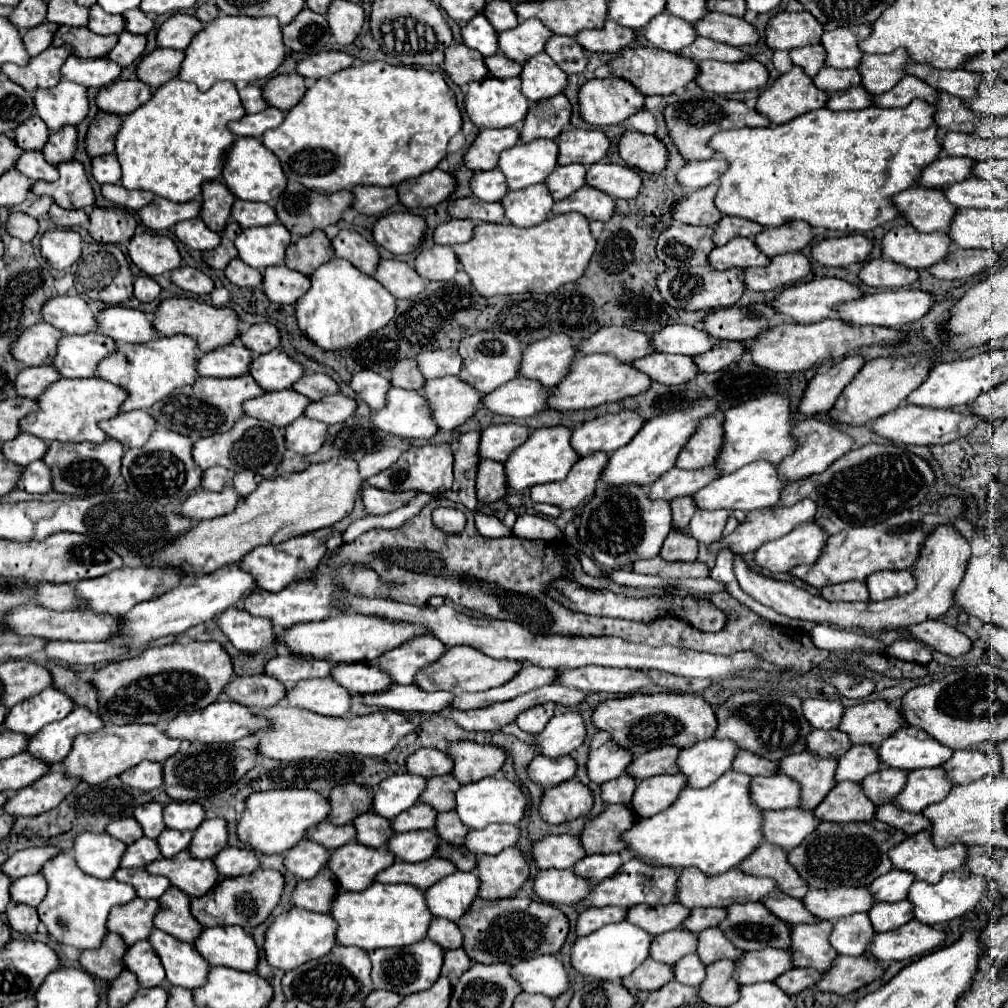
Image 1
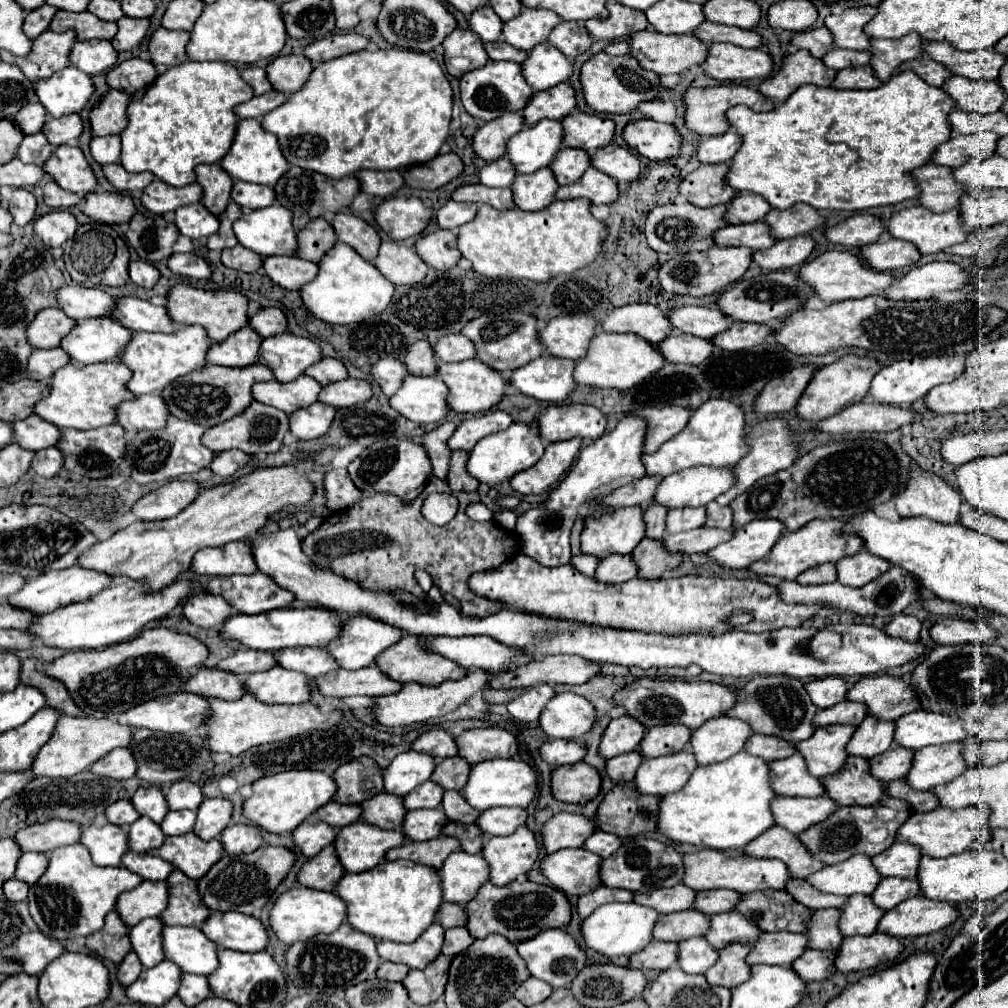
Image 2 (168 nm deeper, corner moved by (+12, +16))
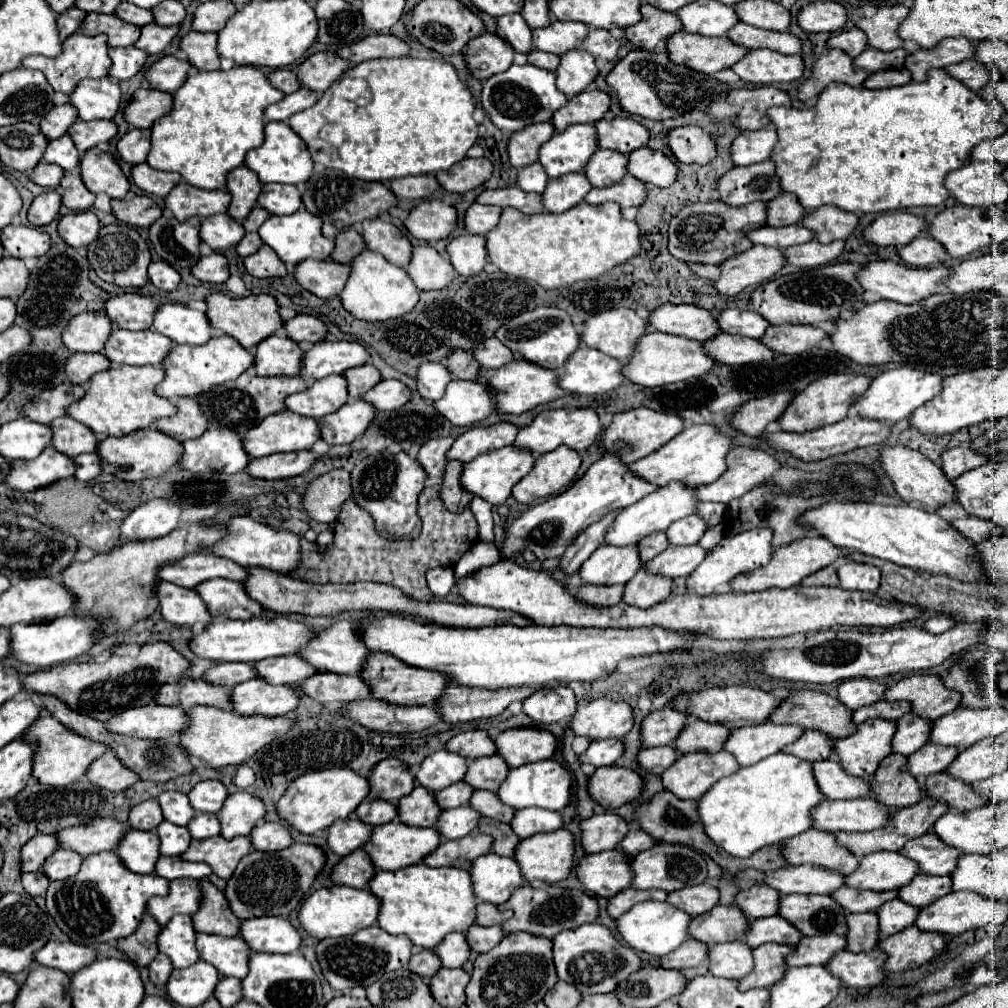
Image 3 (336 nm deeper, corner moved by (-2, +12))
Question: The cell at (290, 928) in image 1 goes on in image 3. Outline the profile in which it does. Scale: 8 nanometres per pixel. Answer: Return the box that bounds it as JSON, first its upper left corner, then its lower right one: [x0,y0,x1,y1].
[299,884,379,940]

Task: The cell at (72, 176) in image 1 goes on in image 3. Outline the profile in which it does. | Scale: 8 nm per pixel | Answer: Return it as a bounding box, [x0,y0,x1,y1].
[81,148,129,198]

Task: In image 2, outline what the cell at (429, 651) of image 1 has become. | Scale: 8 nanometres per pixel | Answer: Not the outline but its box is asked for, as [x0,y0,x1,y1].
[327,616,403,670]

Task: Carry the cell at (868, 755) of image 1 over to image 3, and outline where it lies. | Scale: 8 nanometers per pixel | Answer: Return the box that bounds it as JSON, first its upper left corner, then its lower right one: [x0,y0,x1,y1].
[893,714,933,756]

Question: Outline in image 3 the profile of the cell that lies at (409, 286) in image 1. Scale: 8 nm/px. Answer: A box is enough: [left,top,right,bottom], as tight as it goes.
[407,246,457,290]

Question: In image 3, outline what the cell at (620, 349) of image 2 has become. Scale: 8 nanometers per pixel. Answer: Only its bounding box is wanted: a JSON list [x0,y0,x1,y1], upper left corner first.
[625,332,717,388]

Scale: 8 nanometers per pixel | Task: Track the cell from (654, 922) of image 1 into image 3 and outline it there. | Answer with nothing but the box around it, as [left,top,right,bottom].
[667,882,719,916]

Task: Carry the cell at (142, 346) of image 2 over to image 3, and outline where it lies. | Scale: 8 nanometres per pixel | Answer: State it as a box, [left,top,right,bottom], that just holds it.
[157,334,253,400]

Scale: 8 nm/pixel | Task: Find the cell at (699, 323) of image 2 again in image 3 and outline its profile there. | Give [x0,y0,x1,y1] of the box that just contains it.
[719,308,769,338]

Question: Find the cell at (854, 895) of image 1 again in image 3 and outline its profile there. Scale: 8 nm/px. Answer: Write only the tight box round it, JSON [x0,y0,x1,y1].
[847,852,919,892]

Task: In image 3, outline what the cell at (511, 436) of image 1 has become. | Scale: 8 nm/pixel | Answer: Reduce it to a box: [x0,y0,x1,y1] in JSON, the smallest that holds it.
[447,422,519,462]

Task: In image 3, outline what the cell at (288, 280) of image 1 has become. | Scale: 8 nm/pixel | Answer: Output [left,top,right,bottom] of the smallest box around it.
[295,260,349,298]

